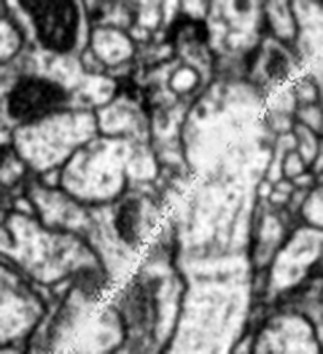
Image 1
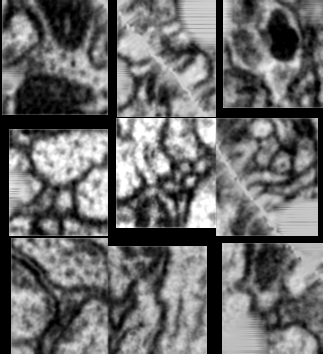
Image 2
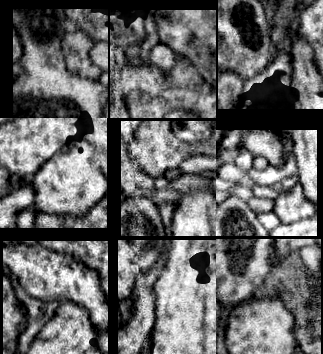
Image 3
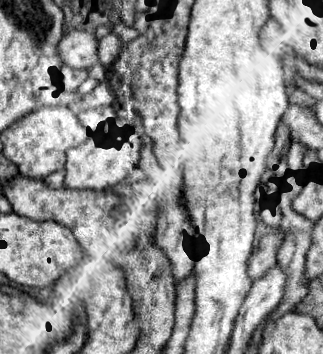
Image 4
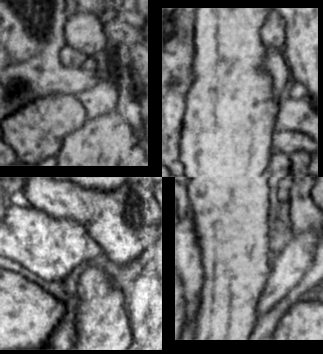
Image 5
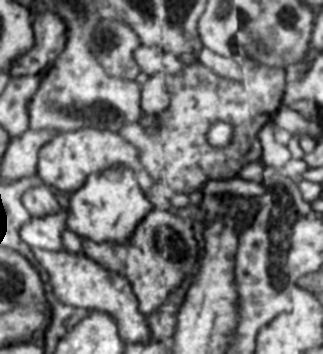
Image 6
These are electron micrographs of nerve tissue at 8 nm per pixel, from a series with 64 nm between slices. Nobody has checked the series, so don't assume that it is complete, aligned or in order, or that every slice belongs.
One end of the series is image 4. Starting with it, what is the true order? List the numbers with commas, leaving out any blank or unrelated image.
4, 5, 1, 2, 3, 6

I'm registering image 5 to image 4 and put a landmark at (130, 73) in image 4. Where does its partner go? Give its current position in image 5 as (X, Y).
(128, 55)

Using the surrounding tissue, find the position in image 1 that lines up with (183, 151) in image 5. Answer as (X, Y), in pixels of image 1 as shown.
(186, 148)

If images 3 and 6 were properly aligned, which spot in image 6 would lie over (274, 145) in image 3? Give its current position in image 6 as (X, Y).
(322, 128)

